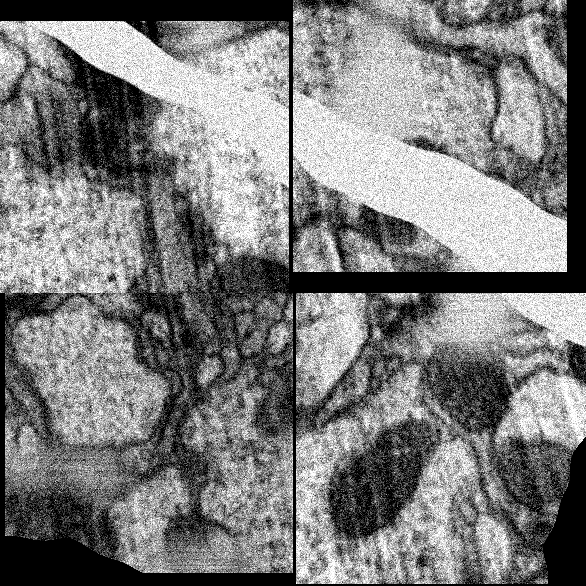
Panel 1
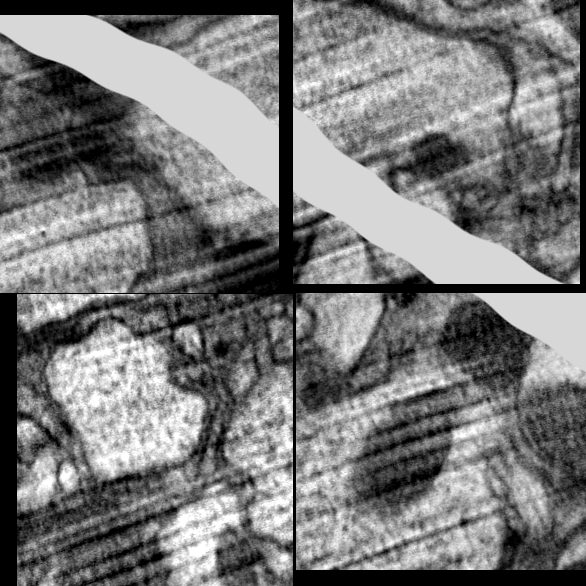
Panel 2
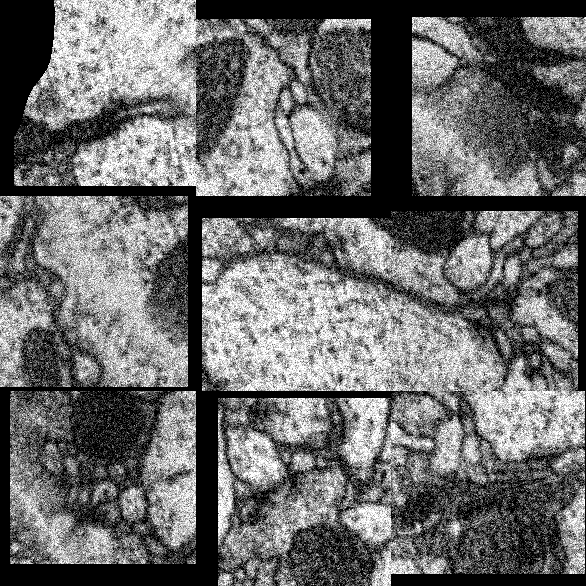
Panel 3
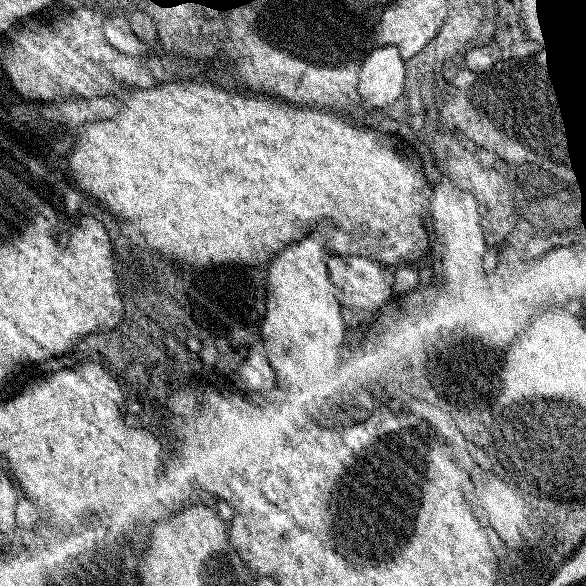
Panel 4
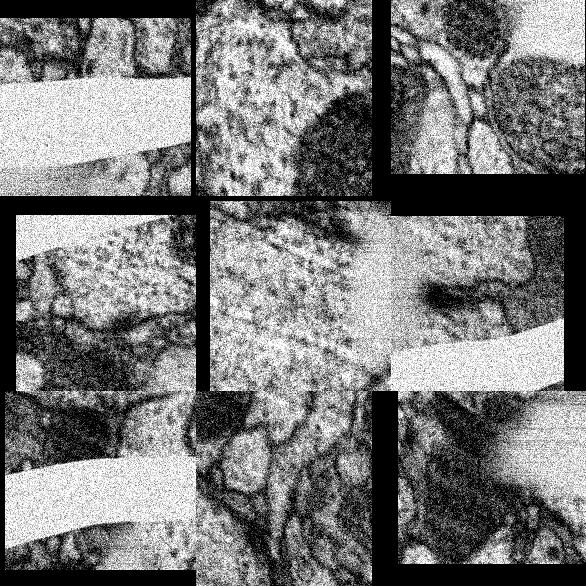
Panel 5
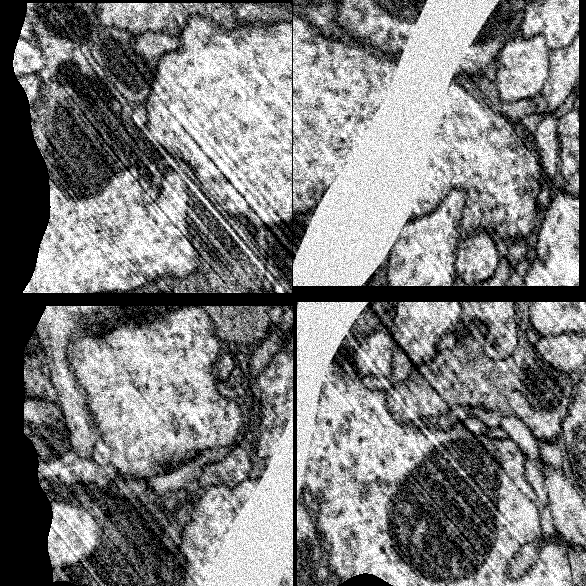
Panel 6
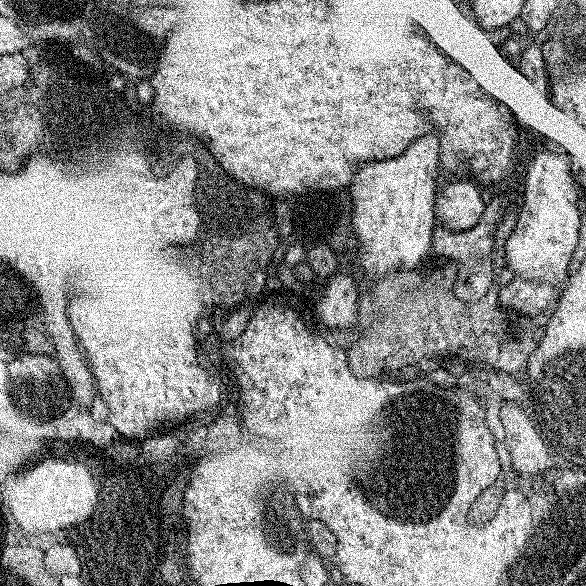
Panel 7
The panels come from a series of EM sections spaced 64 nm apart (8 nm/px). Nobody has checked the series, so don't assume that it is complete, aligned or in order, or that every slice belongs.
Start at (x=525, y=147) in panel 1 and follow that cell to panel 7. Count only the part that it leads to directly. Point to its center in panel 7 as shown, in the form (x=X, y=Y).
(x=547, y=232)

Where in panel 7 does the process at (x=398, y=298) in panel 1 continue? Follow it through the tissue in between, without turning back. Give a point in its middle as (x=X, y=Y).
(x=458, y=206)

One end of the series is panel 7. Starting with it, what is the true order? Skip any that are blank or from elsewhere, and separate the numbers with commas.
7, 6, 5, 4, 3, 2, 1

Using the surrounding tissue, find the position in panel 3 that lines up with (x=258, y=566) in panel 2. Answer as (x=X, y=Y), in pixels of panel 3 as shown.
(x=60, y=368)

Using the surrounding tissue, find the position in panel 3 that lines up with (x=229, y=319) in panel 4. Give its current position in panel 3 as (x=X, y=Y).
(x=110, y=448)

